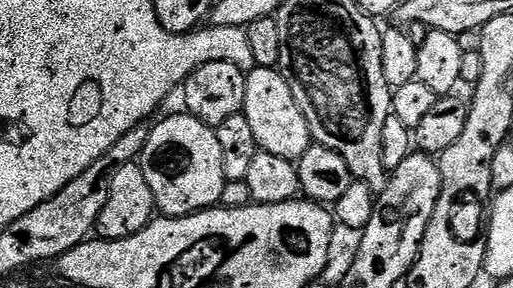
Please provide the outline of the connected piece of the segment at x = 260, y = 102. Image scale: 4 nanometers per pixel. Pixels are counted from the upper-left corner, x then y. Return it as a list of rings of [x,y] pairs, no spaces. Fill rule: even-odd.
[[[256,66],[247,74],[245,104],[241,112],[249,120],[260,150],[273,152],[273,156],[297,160],[313,144],[309,124],[278,69]]]

